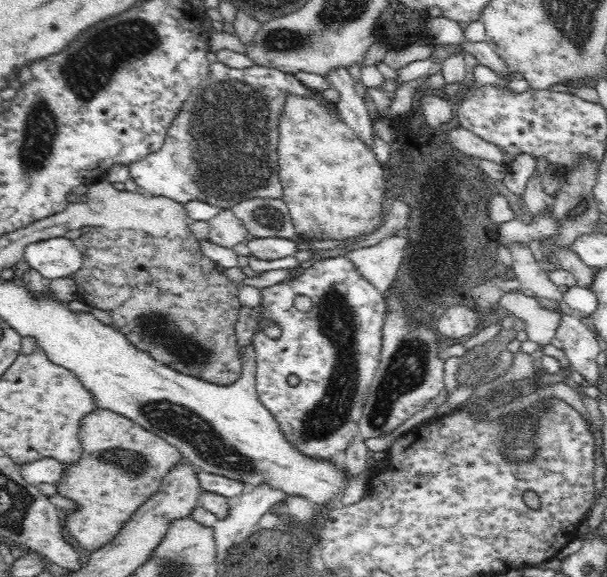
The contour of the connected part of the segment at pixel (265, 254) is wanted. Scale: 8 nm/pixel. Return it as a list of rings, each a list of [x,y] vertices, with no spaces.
[[[254,238],[246,243],[250,255],[271,261],[295,261],[296,253],[302,250],[296,241],[285,238]]]

